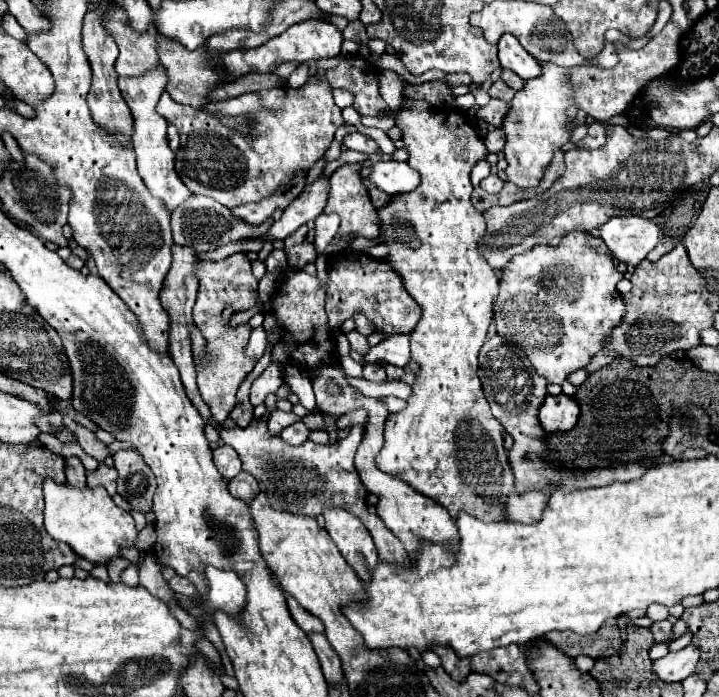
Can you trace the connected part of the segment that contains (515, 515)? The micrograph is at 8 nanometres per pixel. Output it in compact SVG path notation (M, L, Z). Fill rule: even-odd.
M530 490L526 494L520 492L510 492L506 506L504 506L504 516L506 520L518 520L518 522L536 522L546 506L546 492L542 490Z

